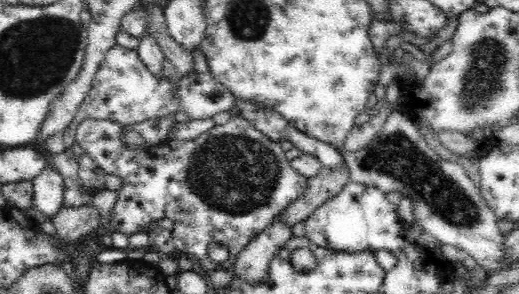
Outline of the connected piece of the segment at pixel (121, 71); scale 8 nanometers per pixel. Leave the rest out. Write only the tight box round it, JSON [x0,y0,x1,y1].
[63,45,179,149]

